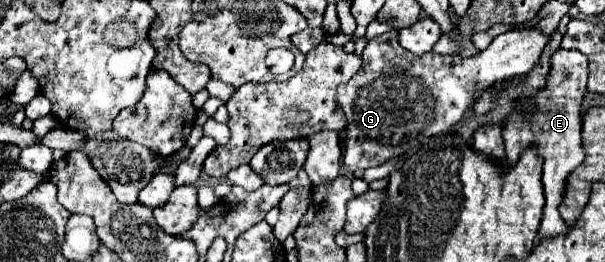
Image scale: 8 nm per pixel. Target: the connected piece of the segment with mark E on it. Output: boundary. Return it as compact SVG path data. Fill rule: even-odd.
M560 49L552 55L552 69L548 75L548 85L534 97L534 109L536 113L514 113L510 117L510 123L502 129L504 145L506 145L506 165L514 167L518 163L518 157L526 147L538 147L538 155L544 159L542 165L542 183L544 183L544 217L540 223L538 235L542 239L566 235L568 227L564 219L558 213L558 205L562 203L562 197L566 193L568 175L584 161L584 149L580 139L582 129L582 117L580 117L580 105L586 93L586 79L588 79L588 57L580 51L566 51Z

